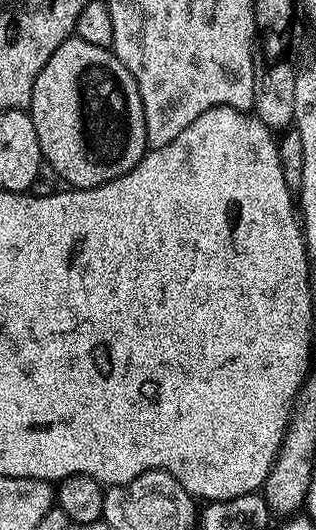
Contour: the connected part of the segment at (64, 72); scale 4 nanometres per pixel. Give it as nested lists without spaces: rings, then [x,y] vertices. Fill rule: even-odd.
[[[74,36],[65,39],[61,48],[49,56],[45,68],[41,68],[33,84],[29,113],[43,160],[53,164],[60,179],[76,190],[97,188],[101,184],[109,184],[109,180],[117,180],[117,176],[125,176],[125,172],[132,170],[149,149],[141,92],[137,92],[137,84],[129,68],[125,68],[125,64],[121,64],[108,47],[85,44],[85,40]]]

